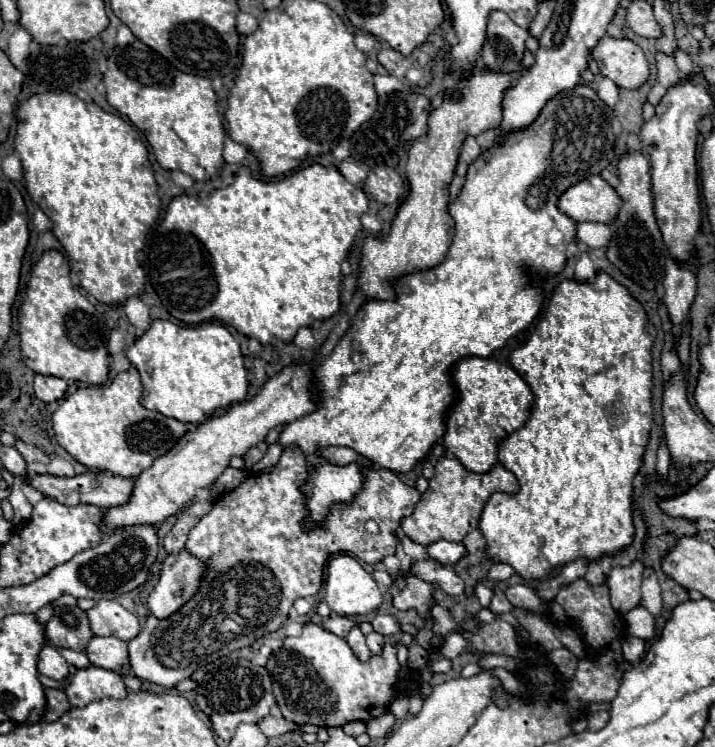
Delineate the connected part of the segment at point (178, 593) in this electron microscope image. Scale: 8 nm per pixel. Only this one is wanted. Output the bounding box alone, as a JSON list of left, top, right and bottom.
[149,552,205,618]

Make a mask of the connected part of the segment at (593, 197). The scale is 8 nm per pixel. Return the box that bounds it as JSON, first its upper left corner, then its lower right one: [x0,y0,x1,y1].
[559,176,621,224]

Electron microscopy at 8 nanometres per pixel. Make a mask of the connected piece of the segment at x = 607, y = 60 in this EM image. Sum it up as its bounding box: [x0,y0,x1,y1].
[591,36,649,90]

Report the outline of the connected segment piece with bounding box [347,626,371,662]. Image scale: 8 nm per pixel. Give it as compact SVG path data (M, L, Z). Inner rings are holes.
M355 626L355 628L351 628L351 632L347 634L347 644L351 646L351 650L355 652L355 656L361 660L361 662L367 662L369 658L371 658L371 652L369 652L369 648L367 648L367 644L365 644L365 636L363 636L363 632Z

